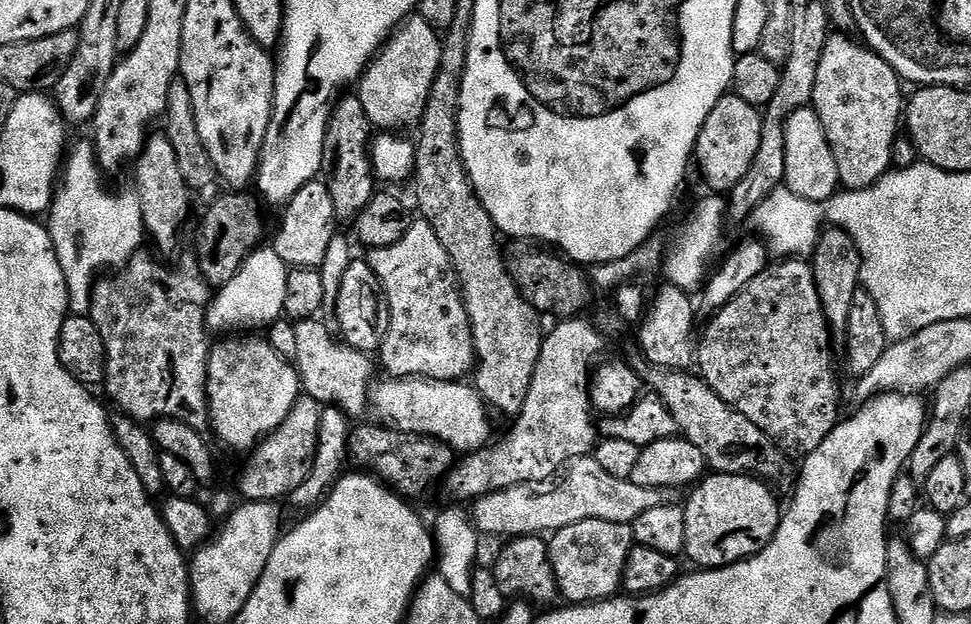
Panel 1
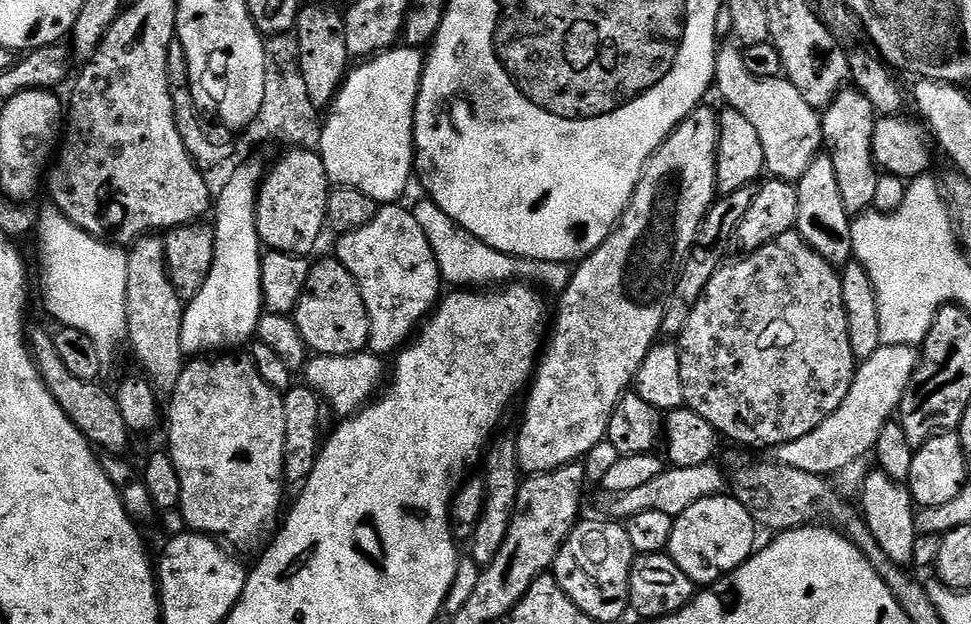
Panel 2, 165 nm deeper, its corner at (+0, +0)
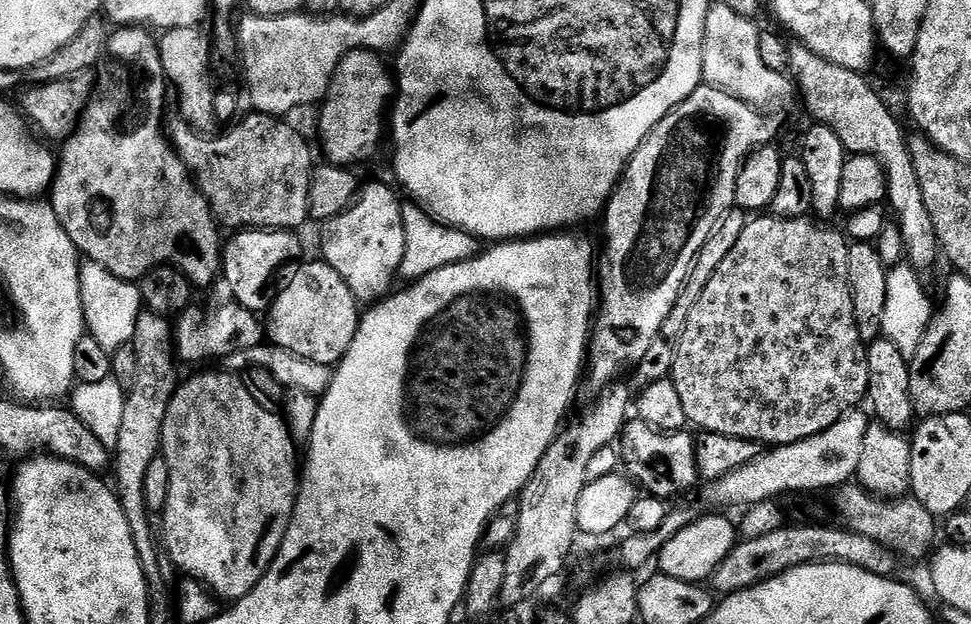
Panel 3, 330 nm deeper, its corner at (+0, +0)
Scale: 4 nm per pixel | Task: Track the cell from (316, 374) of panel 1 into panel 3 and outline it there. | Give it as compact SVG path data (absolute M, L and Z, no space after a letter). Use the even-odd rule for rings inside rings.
M227 302L213 312L204 313L197 306L190 306L174 320L174 356L182 365L200 364L213 356L216 362L223 361L232 352L254 350L254 346L265 343L266 328L261 317L246 310L246 306Z

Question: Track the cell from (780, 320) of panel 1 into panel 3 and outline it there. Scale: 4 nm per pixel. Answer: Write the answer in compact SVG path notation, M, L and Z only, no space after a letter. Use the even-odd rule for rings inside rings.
M760 214L749 219L748 225L742 230L742 235L738 237L738 243L734 245L734 250L730 250L726 258L722 258L722 266L718 266L714 278L706 282L702 298L698 298L698 302L694 302L694 310L690 310L686 330L675 343L676 357L672 363L670 379L674 390L678 390L678 398L682 398L686 418L693 429L752 440L761 446L793 444L830 430L830 426L834 426L838 418L853 411L859 405L856 403L867 397L870 382L868 349L865 340L858 334L858 322L854 318L854 298L850 290L850 278L846 274L849 241L843 231L835 232L828 227L832 226L808 216L782 218Z

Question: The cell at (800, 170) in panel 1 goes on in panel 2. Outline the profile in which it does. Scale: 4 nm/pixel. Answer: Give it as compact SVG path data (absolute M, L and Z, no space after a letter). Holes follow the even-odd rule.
M721 47L717 51L715 91L720 91L727 107L738 110L738 114L754 125L762 142L767 175L778 180L798 181L806 174L806 166L821 155L824 142L821 113L808 105L787 78L759 80L752 77L746 70L743 51L736 48Z

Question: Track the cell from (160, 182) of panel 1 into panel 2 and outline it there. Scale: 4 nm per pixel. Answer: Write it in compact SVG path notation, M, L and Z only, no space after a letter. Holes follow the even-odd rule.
M159 235L141 236L127 249L128 266L126 282L127 341L144 368L154 388L159 393L170 394L177 385L184 365L181 350L182 322L185 303L169 280L166 250Z

